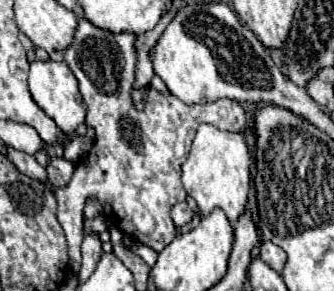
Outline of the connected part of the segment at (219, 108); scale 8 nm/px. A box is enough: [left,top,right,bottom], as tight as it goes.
[56,17,246,273]

